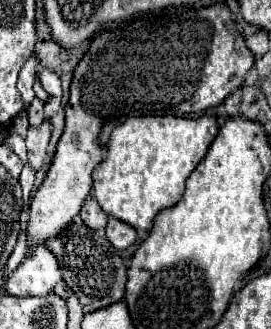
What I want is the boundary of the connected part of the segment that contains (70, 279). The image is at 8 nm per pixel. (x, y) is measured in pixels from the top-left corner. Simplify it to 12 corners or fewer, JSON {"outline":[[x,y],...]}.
{"outline":[[76,216],[46,248],[84,312],[124,298],[126,264]]}

